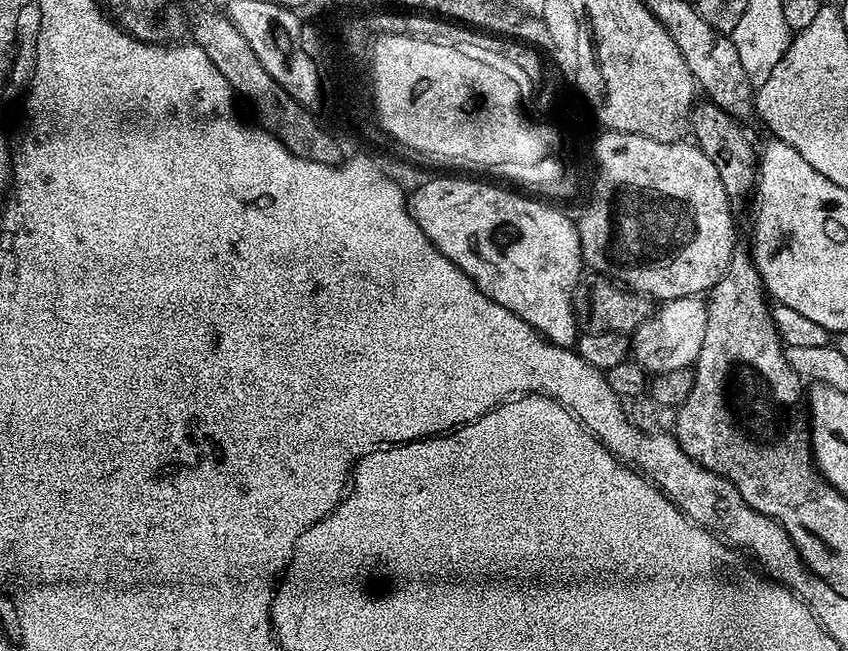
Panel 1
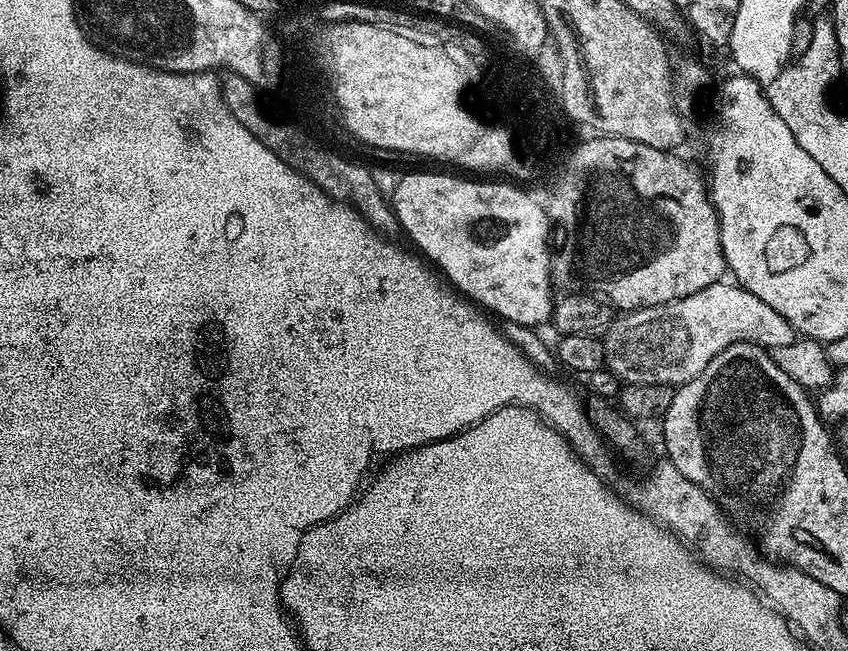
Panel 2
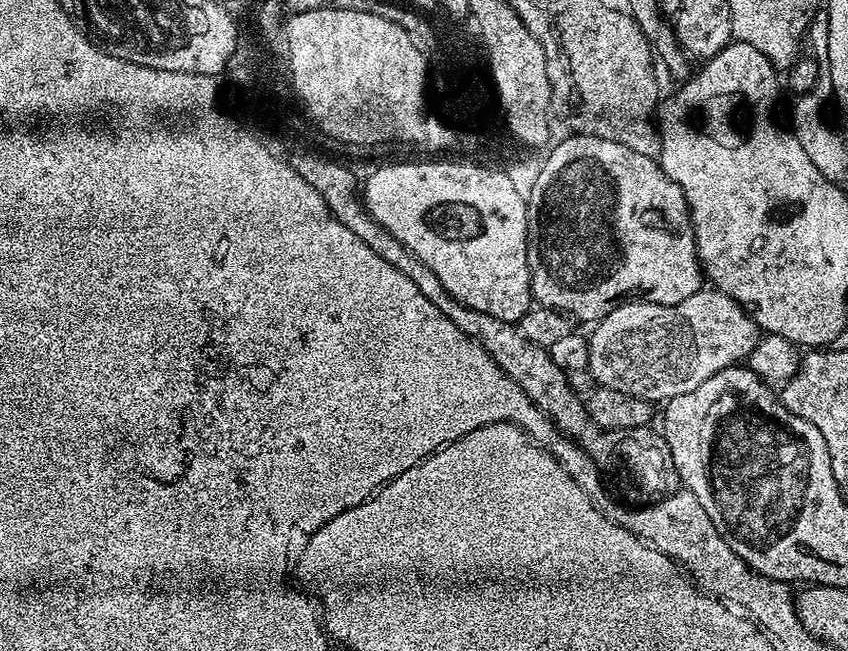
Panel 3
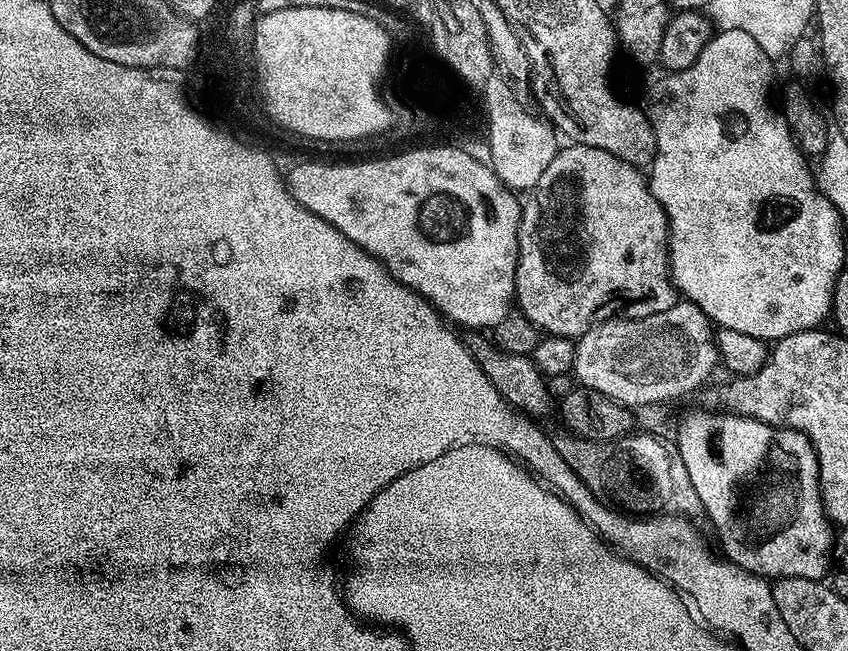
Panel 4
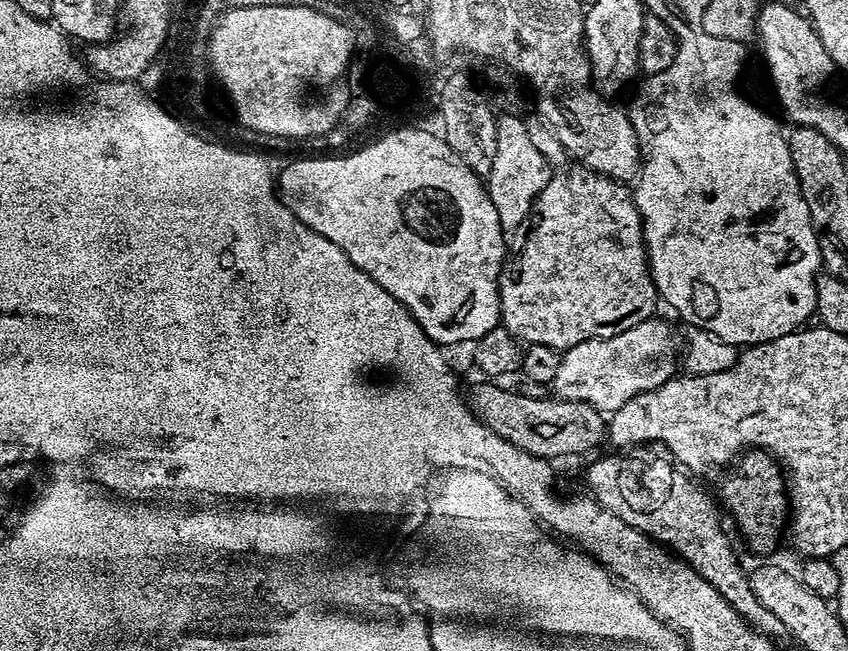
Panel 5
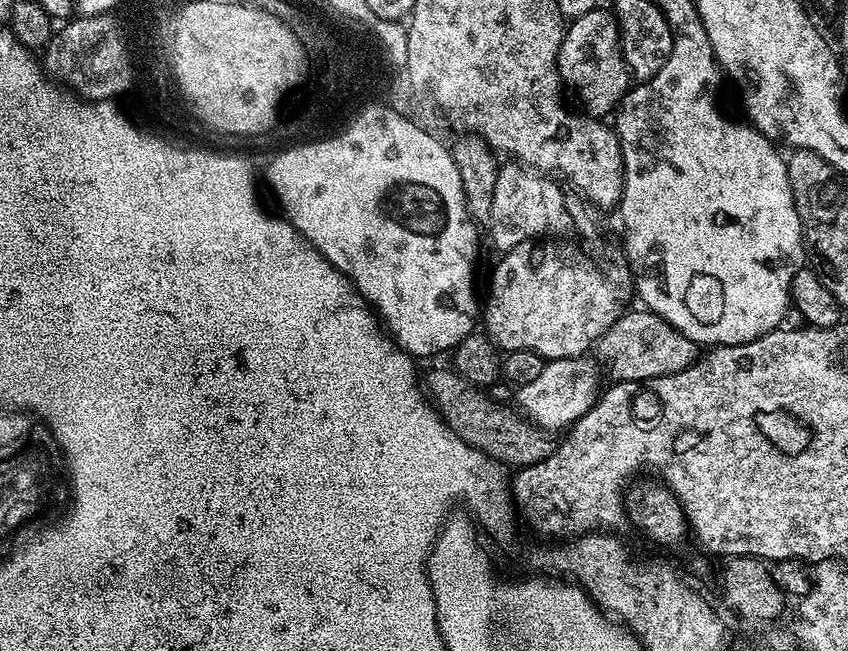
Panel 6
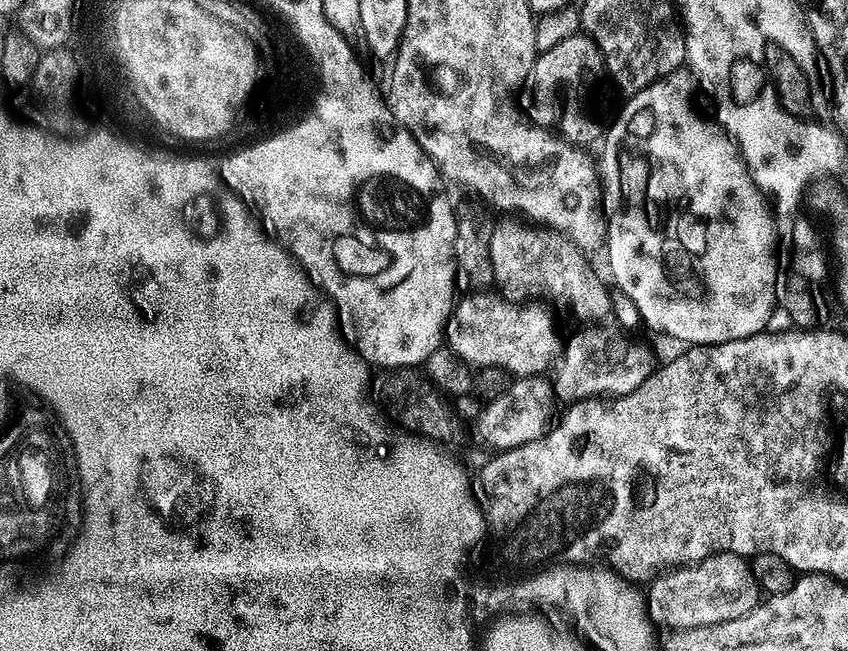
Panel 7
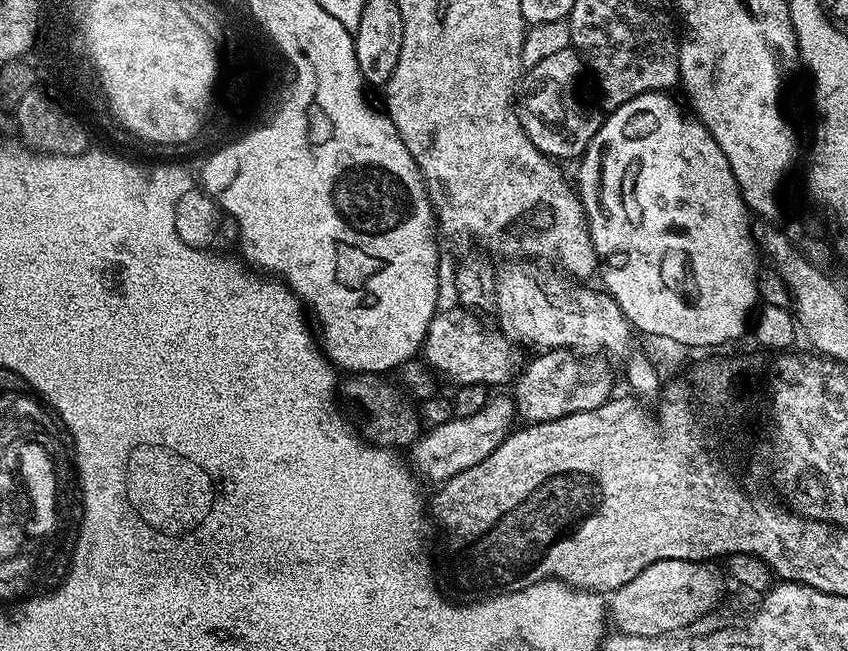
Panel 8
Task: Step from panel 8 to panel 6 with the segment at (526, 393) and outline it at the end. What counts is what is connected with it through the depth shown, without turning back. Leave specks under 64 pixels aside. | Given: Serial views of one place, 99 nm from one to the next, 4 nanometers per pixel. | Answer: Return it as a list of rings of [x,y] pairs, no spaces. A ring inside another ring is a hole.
[[[625,311],[623,316],[602,334],[602,338],[594,345],[595,359],[602,365],[603,371],[613,377],[613,381],[622,380],[649,380],[662,378],[666,374],[678,374],[678,370],[686,370],[698,358],[698,346],[686,334],[674,330],[662,318],[653,312]]]

